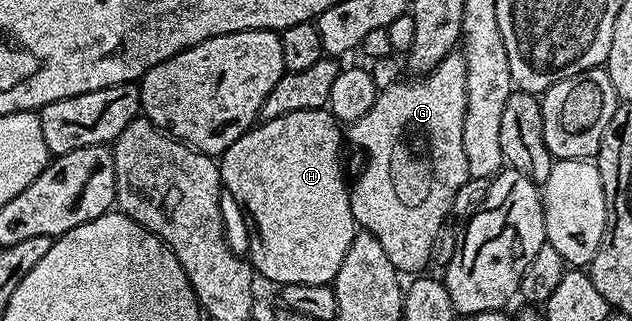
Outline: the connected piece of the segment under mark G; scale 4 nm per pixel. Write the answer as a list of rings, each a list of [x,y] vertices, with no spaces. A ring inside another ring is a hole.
[[[452,53],[444,57],[440,63],[433,68],[427,75],[419,75],[411,77],[411,80],[400,81],[389,85],[389,89],[380,91],[377,101],[373,105],[373,109],[369,109],[369,113],[365,113],[365,117],[361,117],[355,123],[350,124],[346,128],[345,135],[355,147],[363,147],[363,151],[369,158],[375,159],[375,175],[363,175],[350,188],[351,192],[351,212],[355,218],[356,224],[362,230],[368,231],[373,237],[381,243],[385,254],[393,263],[399,273],[405,271],[415,271],[411,273],[419,273],[423,266],[428,262],[432,262],[435,253],[435,242],[439,240],[441,232],[444,230],[443,222],[449,219],[452,214],[451,206],[454,204],[454,198],[457,197],[458,190],[469,180],[469,165],[465,157],[465,117],[467,116],[467,62],[463,60],[462,54]]]

